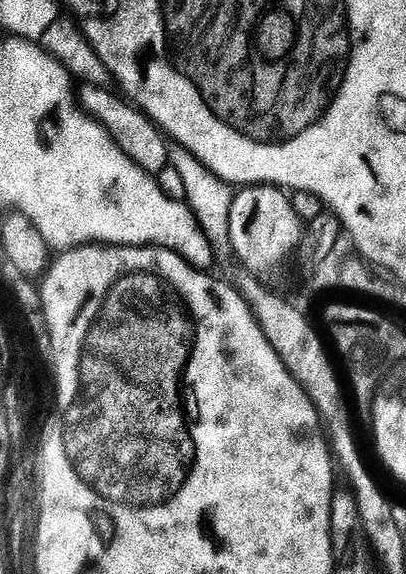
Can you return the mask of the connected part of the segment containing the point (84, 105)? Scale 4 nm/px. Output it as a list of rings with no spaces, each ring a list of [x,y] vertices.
[[[83,84],[81,88],[81,108],[109,131],[110,138],[120,147],[120,151],[124,151],[124,155],[132,158],[144,172],[156,175],[171,164],[172,149],[171,146],[166,146],[166,134],[141,109],[123,99],[117,92],[109,93],[110,89],[101,85]]]

